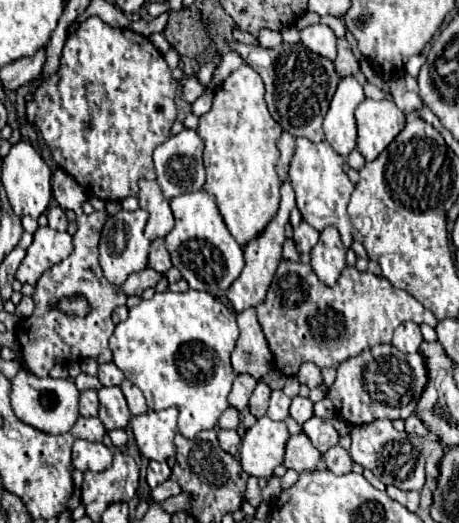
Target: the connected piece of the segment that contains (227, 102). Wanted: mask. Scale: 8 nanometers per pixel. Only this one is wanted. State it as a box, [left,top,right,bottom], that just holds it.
[198,65,282,245]

